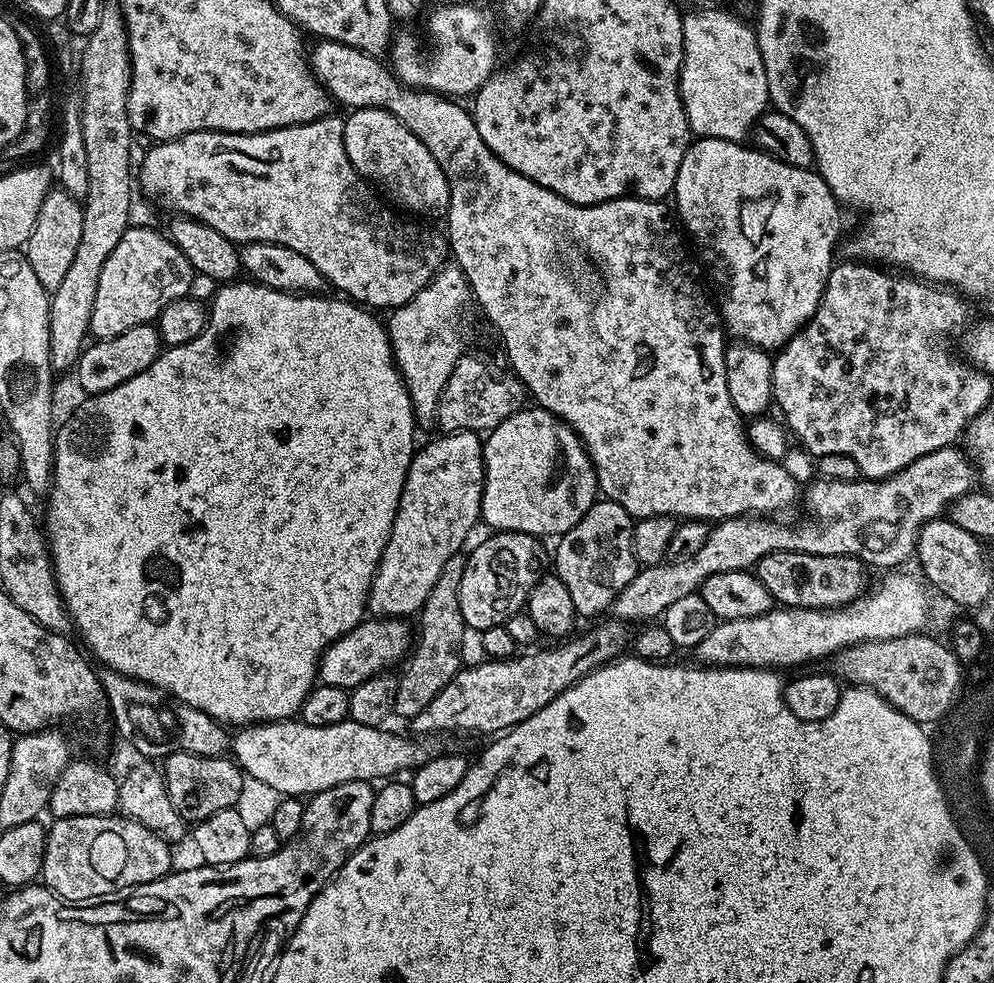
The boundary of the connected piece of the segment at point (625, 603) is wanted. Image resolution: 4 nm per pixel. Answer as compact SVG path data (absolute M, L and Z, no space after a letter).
M956 446L922 454L922 458L910 462L906 470L894 474L889 480L816 478L802 492L802 504L804 500L813 524L779 524L776 521L779 519L761 518L756 514L719 521L709 531L706 542L702 542L702 546L684 561L668 560L641 567L618 594L610 609L611 615L621 622L655 621L663 617L670 602L678 602L678 598L686 598L686 594L699 593L710 574L755 569L766 554L775 552L856 556L873 569L899 569L904 566L900 564L913 559L924 524L941 519L957 498L973 491L977 480L978 473L971 459Z

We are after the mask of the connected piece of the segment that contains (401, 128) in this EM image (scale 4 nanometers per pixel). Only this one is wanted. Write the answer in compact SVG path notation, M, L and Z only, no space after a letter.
M357 108L347 115L344 120L344 141L354 170L375 185L389 201L397 200L401 209L409 208L417 212L420 218L443 217L448 211L450 190L446 174L442 174L442 166L434 162L434 154L430 154L430 150L426 150L426 146L422 146L422 142L418 142L418 138L414 138L414 134L410 134L402 122L398 122L398 118L386 110Z

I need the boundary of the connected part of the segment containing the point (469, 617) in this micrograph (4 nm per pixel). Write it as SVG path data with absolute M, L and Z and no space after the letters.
M496 532L488 535L492 536L486 537L473 552L467 553L466 574L462 574L460 605L462 618L469 629L483 630L504 625L510 617L518 614L527 605L530 590L534 590L542 575L540 559L543 558L544 552L540 549L541 541L537 537L521 532Z

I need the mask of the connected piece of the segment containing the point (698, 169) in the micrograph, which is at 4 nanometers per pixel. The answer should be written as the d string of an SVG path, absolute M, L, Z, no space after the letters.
M693 139L682 158L682 166L678 166L678 178L674 189L674 201L676 200L674 211L683 231L690 237L691 243L695 245L698 252L698 247L700 247L700 252L704 255L705 262L708 263L708 272L712 275L713 282L724 291L720 300L718 296L718 311L727 335L737 341L753 344L765 350L779 350L798 329L808 323L814 310L818 310L818 302L826 290L826 282L834 267L832 251L835 250L836 243L839 242L840 235L844 232L846 212L836 201L830 186L826 186L826 182L821 178L819 172L812 168L799 168L793 164L787 164L785 160L774 158L755 146L743 148L744 146L743 143L734 140Z

